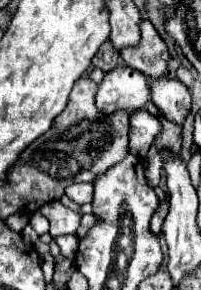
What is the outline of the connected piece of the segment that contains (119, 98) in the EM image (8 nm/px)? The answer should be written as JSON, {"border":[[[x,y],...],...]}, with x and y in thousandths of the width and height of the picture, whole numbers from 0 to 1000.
{"border":[[[592,224],[562,252],[522,252],[512,286],[483,314],[483,376],[502,390],[562,390],[582,376],[682,383],[721,376],[751,341],[751,286],[721,259]]]}

